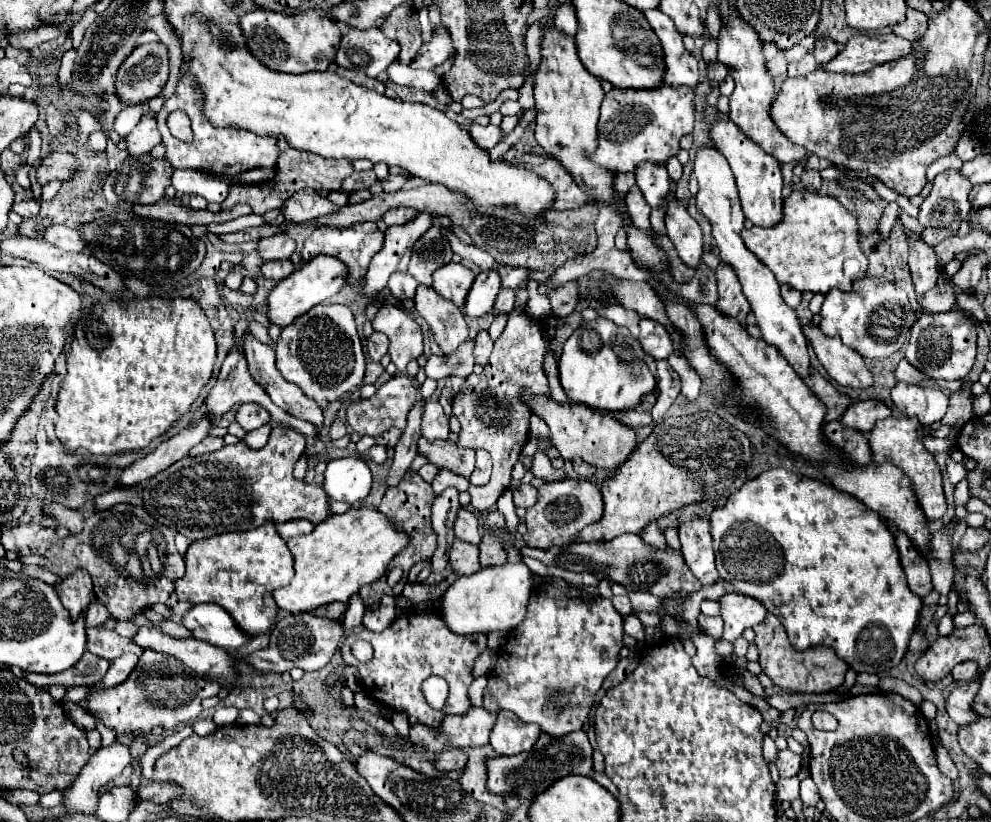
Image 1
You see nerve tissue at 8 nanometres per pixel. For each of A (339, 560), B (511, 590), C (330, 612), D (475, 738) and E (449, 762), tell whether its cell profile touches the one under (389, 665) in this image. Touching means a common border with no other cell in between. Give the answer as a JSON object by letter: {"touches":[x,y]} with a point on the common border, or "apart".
{"A":"apart","B":{"touches":[451,630]},"C":"apart","D":{"touches":[442,721]},"E":"apart"}

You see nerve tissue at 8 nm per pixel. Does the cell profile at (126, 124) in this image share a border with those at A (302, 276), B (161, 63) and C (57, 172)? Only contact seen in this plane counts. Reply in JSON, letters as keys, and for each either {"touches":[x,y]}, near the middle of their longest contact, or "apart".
{"A":"apart","B":{"touches":[134,105]},"C":"apart"}

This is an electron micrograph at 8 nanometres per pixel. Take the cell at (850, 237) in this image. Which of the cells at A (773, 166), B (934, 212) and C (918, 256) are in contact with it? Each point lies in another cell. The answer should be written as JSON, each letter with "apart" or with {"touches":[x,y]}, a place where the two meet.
{"A":{"touches":[773,224]},"B":"apart","C":"apart"}

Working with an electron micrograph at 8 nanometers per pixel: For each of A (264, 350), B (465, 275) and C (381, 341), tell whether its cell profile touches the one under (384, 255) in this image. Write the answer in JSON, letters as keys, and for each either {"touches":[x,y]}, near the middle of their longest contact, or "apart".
{"A":"apart","B":"apart","C":"apart"}

